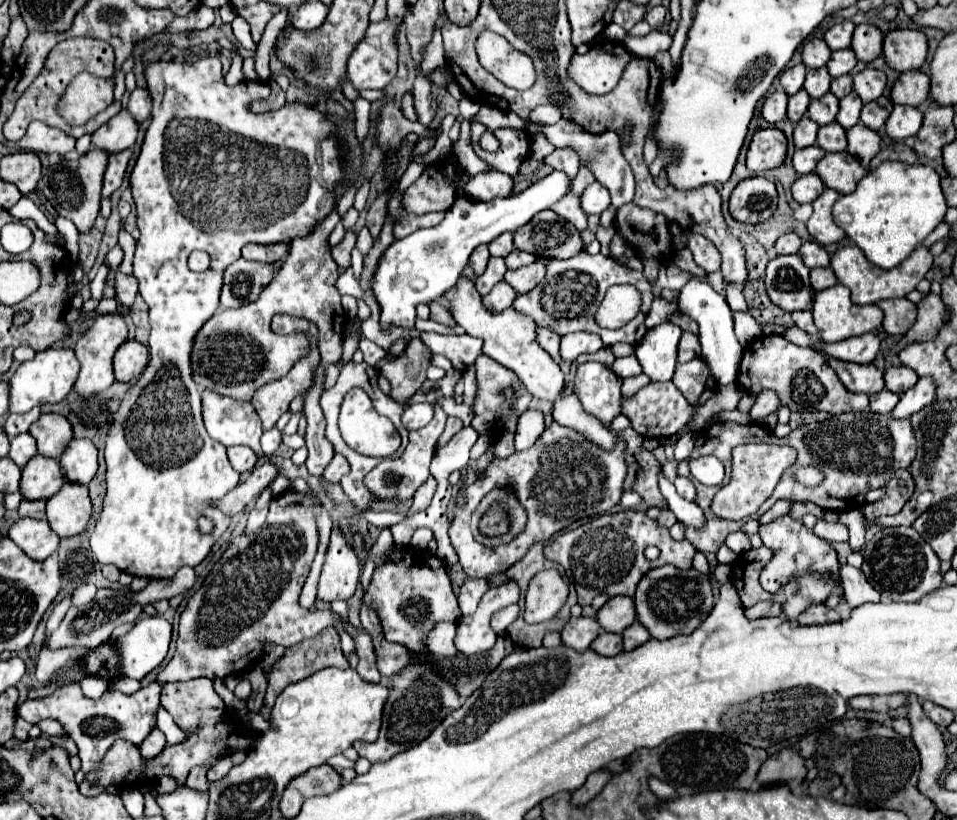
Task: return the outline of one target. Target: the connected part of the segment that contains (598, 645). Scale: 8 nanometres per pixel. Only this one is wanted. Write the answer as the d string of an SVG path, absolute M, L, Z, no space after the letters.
M603 631L593 643L591 643L591 649L601 653L601 655L613 655L613 653L619 653L623 651L623 637L619 633L607 633Z

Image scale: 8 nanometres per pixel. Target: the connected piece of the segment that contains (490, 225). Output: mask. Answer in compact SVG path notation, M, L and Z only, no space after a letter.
M553 171L547 177L535 181L525 191L509 195L505 199L493 199L489 203L475 201L469 197L457 197L453 209L445 213L445 219L431 229L419 229L403 239L391 243L391 247L379 259L375 271L373 293L381 305L381 323L399 325L403 329L413 329L415 323L415 305L429 303L439 299L449 291L463 267L469 261L469 255L479 243L491 243L505 231L517 231L527 225L533 215L555 205L571 189L571 177L563 171Z

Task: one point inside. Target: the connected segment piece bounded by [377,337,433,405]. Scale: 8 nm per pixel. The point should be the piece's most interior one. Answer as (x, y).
(406, 375)

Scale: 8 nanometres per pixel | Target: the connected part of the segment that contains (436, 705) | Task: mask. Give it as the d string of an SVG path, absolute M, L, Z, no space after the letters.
M415 661L413 665L409 665L405 673L391 677L389 689L391 693L383 709L383 723L381 723L379 739L375 743L365 743L365 741L353 743L359 757L365 757L369 763L387 761L393 755L421 743L443 721L445 715L461 707L461 697L455 693L455 689L449 683L445 683L431 665L425 665L421 661Z

